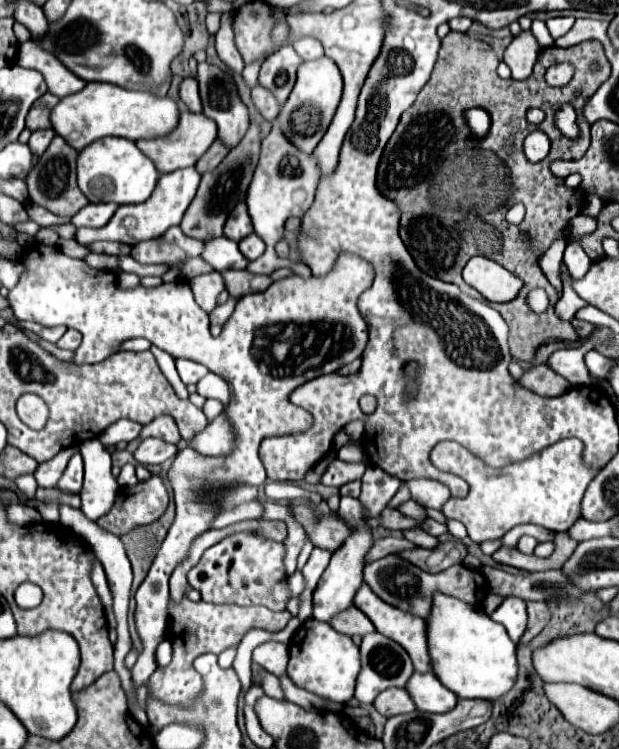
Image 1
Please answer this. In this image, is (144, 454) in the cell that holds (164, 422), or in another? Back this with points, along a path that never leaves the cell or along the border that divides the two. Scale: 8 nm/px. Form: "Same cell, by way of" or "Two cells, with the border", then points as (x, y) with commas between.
Two cells, with the border (142, 440), (147, 440), (149, 437), (154, 437), (166, 441), (167, 443), (178, 446)

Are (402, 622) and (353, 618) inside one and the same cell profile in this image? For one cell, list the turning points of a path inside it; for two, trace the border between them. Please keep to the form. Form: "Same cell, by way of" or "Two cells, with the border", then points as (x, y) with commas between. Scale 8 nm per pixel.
Two cells, with the border (353, 606), (357, 607), (359, 611), (362, 611), (371, 620), (371, 623), (373, 623), (373, 625), (375, 626), (376, 632)

